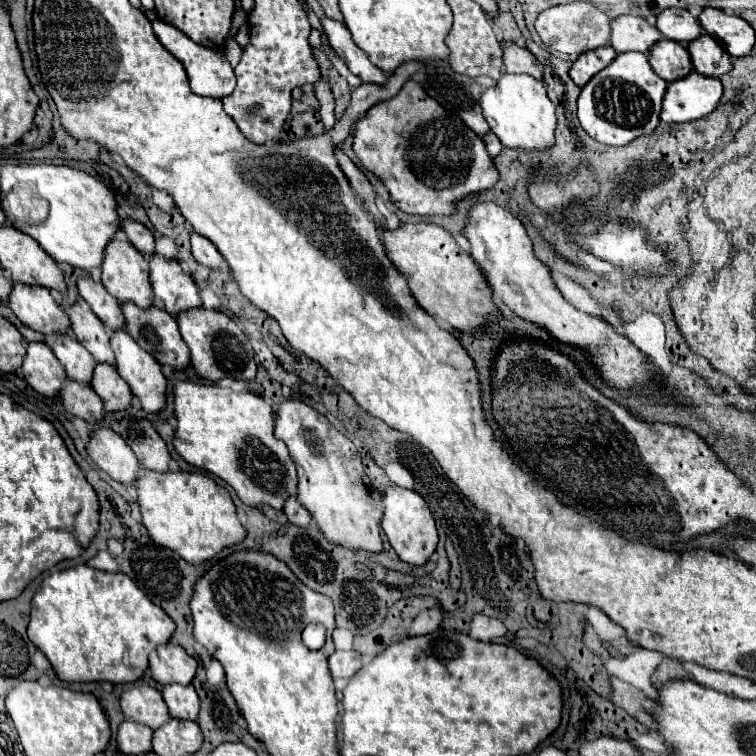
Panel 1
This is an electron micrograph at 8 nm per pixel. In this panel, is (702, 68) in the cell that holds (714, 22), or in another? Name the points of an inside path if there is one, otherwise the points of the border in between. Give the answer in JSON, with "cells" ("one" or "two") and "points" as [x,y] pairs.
{"cells":"two","points":[[703,32],[707,33],[709,36],[712,36],[715,40],[717,40],[717,42],[721,44],[721,46],[732,56],[732,59]]}

